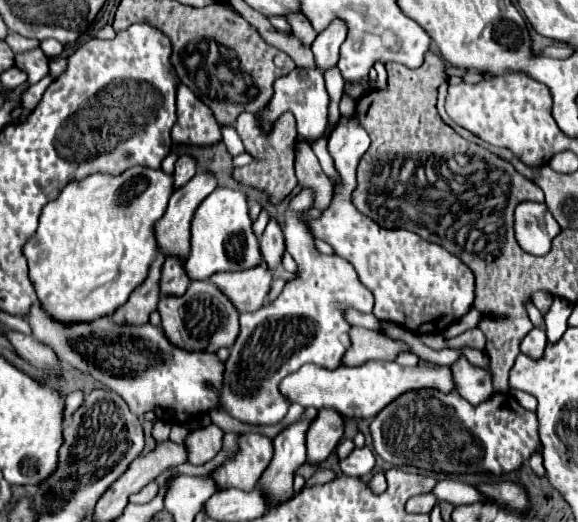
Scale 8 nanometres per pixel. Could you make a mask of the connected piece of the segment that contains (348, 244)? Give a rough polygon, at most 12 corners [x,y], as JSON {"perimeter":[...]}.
{"perimeter":[[342,116],[328,150],[342,176],[314,236],[354,264],[374,314],[442,332],[474,274],[414,232],[352,204],[370,136]]}

